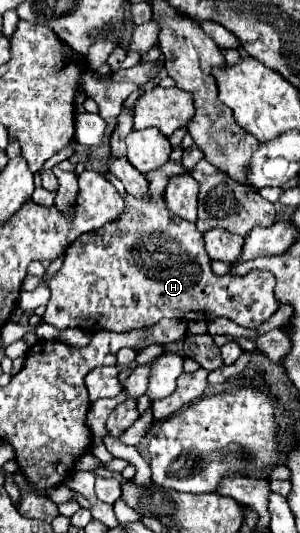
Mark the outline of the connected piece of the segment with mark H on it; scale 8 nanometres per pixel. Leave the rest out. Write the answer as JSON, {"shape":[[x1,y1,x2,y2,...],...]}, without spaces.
{"shape":[[172,160,166,162,160,170,152,170,146,174,150,182,150,194,152,200,136,200,132,196,126,196,126,212,110,222,108,226,102,226,100,230,92,230,88,234,82,234,76,238,68,250,62,268,54,276,25,276,21,290,32,291,38,284,46,284,52,292,44,322,56,326,58,330,64,328,82,328,88,332,94,332,96,328,112,330,112,332,128,332,134,328,152,326,162,318,178,318,178,320,204,320,212,322,214,318,226,316,234,320,238,326,244,328,260,328,280,306,274,296,274,274,264,270,252,270,246,276,216,276,210,270,210,258,204,250,202,234,196,230,196,224,180,220,178,216,170,214,162,194,164,186,170,176,182,174,184,168,174,164]]}

